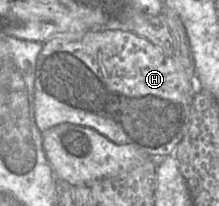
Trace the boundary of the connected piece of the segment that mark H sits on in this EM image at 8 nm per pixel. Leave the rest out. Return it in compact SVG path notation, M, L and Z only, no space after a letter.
M122 30L89 31L78 41L52 38L41 43L43 43L43 47L38 55L35 78L35 121L40 132L44 132L62 123L70 123L92 128L115 144L133 146L137 150L141 150L150 156L173 155L175 148L188 130L196 88L193 90L192 83L190 83L184 71L176 64L172 56L165 55L148 39L134 32Z

